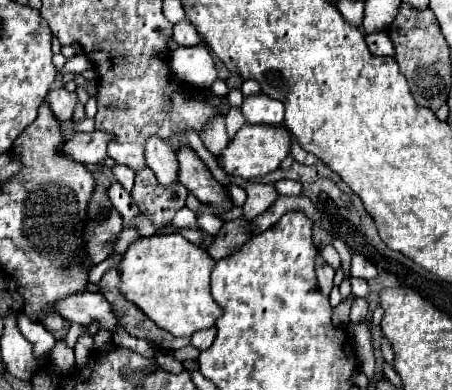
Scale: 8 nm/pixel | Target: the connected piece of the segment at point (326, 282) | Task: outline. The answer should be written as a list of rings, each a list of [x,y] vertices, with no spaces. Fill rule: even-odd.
[[[317,252],[317,256],[315,256],[315,274],[317,274],[317,286],[319,286],[321,294],[329,296],[329,292],[331,292],[331,288],[333,288],[335,270],[323,260],[321,252]]]

